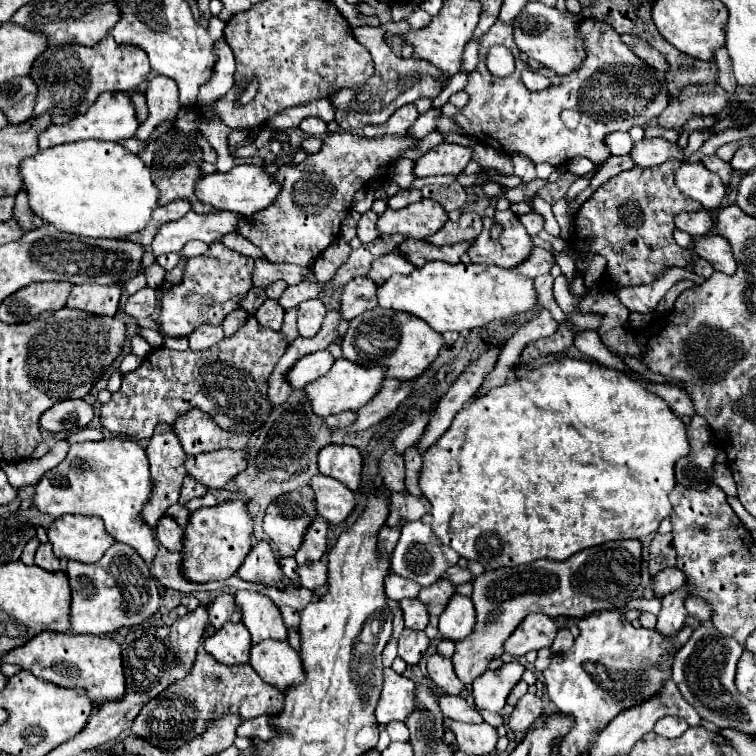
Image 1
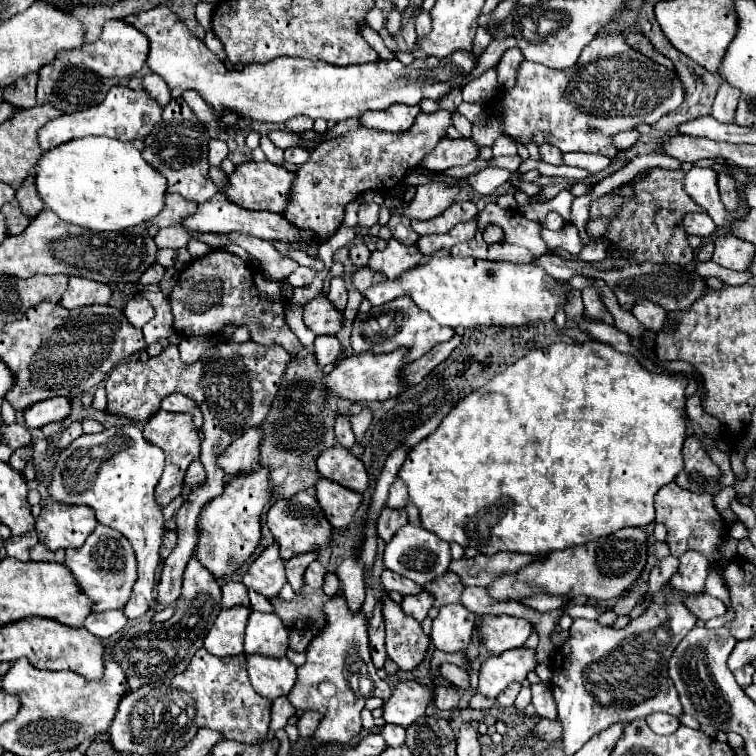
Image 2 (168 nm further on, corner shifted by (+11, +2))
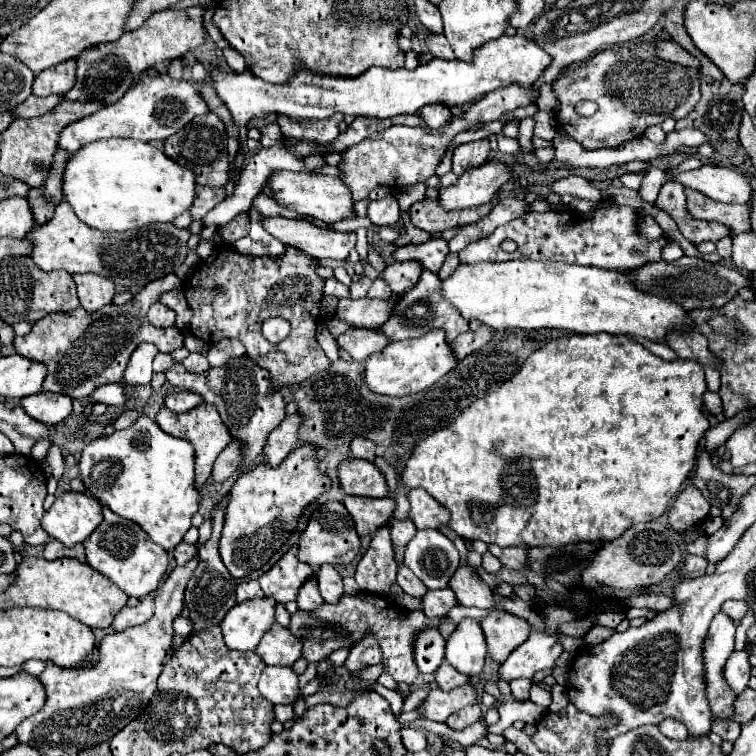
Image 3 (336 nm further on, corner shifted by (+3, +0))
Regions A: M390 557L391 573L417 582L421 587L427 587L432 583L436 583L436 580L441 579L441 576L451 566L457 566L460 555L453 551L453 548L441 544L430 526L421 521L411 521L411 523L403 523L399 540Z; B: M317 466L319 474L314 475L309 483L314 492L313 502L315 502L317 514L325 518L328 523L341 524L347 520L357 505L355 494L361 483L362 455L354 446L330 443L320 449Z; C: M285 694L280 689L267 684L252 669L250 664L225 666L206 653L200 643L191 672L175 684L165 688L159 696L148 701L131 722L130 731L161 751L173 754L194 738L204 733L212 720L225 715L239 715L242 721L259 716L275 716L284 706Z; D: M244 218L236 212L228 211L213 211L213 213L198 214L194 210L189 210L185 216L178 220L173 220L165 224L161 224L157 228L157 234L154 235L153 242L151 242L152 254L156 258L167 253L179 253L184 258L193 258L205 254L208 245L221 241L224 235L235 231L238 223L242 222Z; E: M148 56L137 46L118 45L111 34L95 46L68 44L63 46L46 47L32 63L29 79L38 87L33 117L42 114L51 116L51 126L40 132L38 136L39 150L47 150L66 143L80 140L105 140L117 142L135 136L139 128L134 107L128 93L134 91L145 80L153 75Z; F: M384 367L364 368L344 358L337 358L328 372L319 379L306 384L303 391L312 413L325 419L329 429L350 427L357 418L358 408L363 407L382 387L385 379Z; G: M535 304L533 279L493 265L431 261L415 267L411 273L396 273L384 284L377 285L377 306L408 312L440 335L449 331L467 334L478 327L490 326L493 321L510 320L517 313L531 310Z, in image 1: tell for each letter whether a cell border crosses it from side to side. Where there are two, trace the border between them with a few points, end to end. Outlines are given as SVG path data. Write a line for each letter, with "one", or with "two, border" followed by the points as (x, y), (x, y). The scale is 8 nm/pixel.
A: one
B: two, border (319, 473), (334, 477), (355, 493)
C: one
D: two, border (207, 245), (201, 240), (189, 240), (179, 252)
E: two, border (127, 93), (116, 90), (105, 91), (85, 112), (79, 113), (63, 123), (51, 124)
F: two, border (356, 411), (354, 409), (342, 410), (327, 415), (324, 418)
G: one

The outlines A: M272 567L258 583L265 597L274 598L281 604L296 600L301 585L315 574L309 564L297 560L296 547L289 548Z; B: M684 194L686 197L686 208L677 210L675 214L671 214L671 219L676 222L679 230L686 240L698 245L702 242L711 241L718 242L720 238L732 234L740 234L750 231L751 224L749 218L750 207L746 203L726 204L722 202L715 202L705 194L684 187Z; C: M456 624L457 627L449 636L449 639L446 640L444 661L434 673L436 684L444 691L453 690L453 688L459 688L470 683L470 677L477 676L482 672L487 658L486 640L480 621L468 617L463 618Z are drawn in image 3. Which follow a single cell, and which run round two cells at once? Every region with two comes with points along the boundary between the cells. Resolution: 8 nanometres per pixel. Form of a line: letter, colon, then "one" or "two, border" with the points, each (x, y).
A: one
B: two, border (686, 208), (685, 210), (695, 219), (720, 222), (731, 232)
C: two, border (444, 661), (446, 660), (458, 671), (470, 676)

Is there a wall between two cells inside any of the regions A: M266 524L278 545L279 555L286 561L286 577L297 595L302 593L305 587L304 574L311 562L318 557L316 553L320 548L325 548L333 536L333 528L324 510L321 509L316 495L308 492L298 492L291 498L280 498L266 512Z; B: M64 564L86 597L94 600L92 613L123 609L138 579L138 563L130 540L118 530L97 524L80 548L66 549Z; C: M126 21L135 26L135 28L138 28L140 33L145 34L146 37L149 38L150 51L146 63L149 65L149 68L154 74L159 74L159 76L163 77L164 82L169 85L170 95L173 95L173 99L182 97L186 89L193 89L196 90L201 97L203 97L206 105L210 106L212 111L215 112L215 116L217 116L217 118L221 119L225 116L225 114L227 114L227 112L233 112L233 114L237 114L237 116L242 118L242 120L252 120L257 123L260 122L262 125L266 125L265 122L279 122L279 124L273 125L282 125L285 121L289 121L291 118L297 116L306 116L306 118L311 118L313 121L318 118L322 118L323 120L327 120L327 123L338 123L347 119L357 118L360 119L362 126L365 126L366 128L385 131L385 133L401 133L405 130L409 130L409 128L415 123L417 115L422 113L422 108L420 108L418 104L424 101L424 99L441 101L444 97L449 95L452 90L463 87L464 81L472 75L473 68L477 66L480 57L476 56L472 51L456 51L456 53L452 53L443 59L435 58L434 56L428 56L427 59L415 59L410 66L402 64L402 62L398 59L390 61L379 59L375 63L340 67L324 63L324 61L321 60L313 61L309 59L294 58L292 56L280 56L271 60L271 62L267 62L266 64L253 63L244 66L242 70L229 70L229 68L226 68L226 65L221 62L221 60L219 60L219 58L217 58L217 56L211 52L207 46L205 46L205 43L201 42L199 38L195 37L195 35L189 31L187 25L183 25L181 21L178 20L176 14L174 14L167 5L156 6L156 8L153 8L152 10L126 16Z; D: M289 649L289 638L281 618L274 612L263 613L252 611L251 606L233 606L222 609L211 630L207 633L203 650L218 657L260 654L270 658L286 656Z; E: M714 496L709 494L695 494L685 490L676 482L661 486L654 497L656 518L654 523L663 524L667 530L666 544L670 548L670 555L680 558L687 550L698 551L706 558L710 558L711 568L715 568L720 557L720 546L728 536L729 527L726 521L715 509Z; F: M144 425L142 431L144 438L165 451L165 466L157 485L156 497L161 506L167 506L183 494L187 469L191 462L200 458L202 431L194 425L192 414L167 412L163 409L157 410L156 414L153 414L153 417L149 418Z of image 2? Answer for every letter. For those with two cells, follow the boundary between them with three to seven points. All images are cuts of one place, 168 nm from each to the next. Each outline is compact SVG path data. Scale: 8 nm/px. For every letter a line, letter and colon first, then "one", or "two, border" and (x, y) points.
A: two, border (316, 551), (301, 553), (286, 561)
B: one
C: two, border (417, 105), (396, 102), (382, 109), (367, 110), (360, 119)
D: two, border (252, 611), (245, 623), (243, 634), (244, 652)
E: one
F: one

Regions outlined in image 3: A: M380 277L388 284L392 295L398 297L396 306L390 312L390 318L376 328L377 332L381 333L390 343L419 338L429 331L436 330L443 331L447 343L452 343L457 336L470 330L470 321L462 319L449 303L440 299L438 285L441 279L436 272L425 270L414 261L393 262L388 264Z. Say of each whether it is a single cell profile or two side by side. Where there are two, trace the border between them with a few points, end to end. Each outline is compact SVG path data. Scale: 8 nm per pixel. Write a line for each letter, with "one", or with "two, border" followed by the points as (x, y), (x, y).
A: two, border (424, 269), (417, 276), (412, 286), (398, 297)

